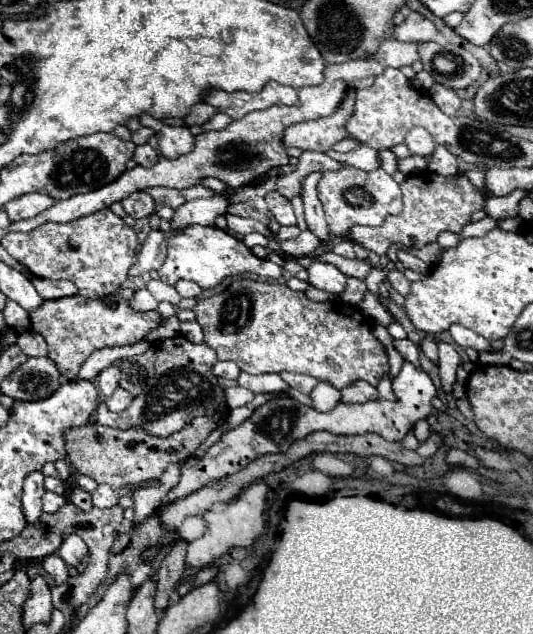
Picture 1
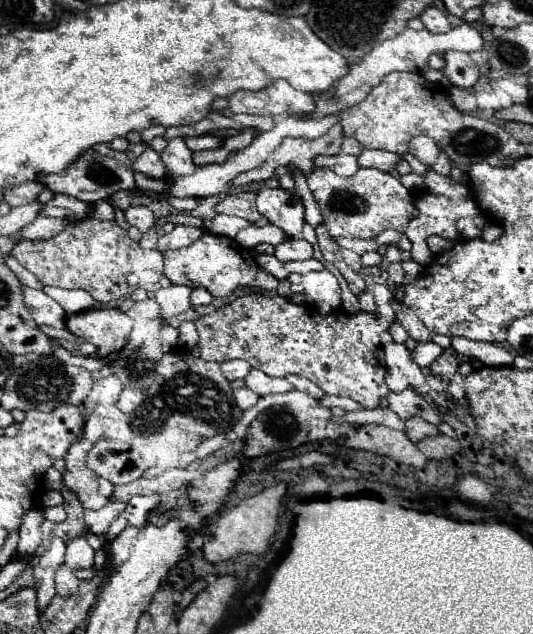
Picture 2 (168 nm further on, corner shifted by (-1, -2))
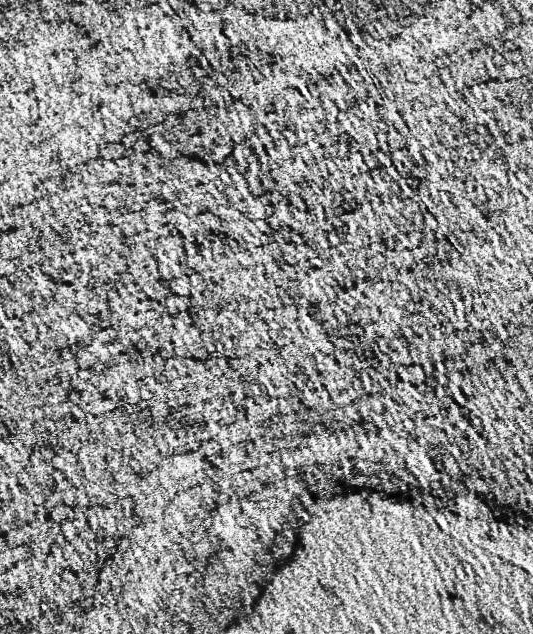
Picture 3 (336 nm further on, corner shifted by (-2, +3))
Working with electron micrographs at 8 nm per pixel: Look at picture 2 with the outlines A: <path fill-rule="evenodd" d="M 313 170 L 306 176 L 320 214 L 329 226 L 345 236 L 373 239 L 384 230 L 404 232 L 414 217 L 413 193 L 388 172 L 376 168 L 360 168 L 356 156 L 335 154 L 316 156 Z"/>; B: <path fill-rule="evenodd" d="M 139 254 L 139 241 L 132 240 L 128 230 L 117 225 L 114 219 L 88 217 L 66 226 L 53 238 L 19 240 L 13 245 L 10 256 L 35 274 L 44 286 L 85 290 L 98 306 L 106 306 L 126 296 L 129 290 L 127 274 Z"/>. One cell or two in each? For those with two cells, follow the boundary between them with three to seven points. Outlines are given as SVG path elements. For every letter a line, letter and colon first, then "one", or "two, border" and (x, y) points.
A: two, border (360, 168), (348, 176), (342, 176), (327, 168), (314, 169)
B: one

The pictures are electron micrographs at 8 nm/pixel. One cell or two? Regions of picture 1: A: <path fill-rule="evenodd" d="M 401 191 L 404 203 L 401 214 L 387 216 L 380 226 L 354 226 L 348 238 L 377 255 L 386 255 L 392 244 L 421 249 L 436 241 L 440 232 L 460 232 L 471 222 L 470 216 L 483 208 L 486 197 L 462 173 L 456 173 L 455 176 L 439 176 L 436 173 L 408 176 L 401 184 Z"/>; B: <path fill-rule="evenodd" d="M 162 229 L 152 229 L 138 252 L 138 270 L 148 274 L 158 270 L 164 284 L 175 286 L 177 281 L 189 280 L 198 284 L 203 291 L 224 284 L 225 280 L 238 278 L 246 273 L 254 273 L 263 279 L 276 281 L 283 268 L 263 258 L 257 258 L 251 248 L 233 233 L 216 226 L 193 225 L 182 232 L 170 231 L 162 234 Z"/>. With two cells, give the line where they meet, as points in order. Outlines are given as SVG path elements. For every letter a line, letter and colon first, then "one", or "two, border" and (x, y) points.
A: one
B: two, border (168, 234), (165, 240), (165, 259), (157, 269)

